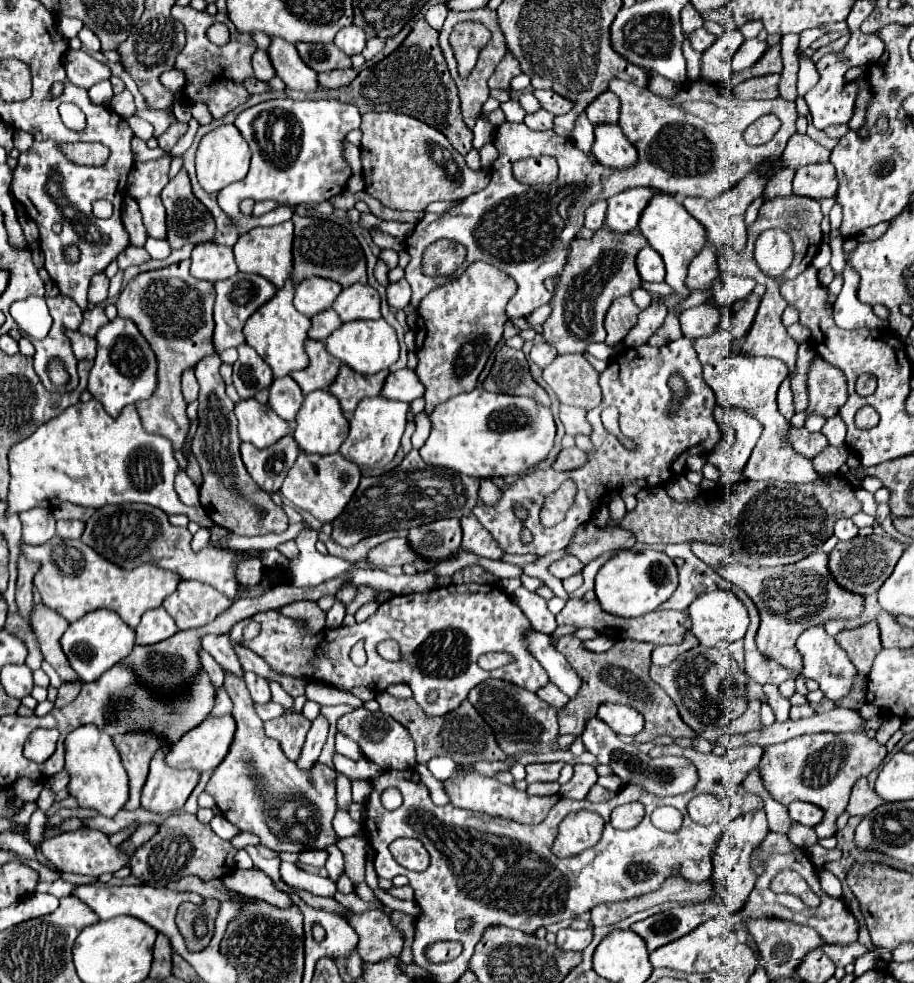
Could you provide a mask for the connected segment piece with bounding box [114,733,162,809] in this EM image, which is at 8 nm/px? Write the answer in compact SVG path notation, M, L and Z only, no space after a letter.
M126 733L114 737L114 745L130 779L130 799L124 809L136 809L140 807L140 793L148 777L150 759L162 745L162 741L152 733Z

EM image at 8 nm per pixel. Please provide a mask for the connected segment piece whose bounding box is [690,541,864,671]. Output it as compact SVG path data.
M690 543L690 549L696 557L700 557L706 565L710 565L720 577L740 587L760 611L762 623L756 635L756 645L762 653L770 655L774 661L784 665L790 671L800 671L800 653L796 649L796 639L800 633L812 625L824 625L830 619L846 619L856 617L864 609L864 597L842 589L828 571L828 555L824 551L816 551L806 559L786 565L786 567L766 567L766 569L750 569L728 561L728 555L722 547L708 543Z

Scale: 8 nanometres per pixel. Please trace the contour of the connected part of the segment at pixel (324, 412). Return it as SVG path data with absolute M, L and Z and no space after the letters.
M314 391L304 397L304 403L296 415L296 431L294 439L306 453L328 455L340 449L344 439L348 437L348 419L344 417L338 399L330 391Z

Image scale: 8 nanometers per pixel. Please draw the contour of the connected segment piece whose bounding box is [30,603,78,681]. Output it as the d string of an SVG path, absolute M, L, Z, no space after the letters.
M34 603L30 623L38 635L44 659L56 669L56 673L64 681L76 681L78 675L74 673L74 669L70 669L70 663L66 661L66 655L60 647L60 637L64 635L70 623L62 619L56 611L50 611L44 603Z

